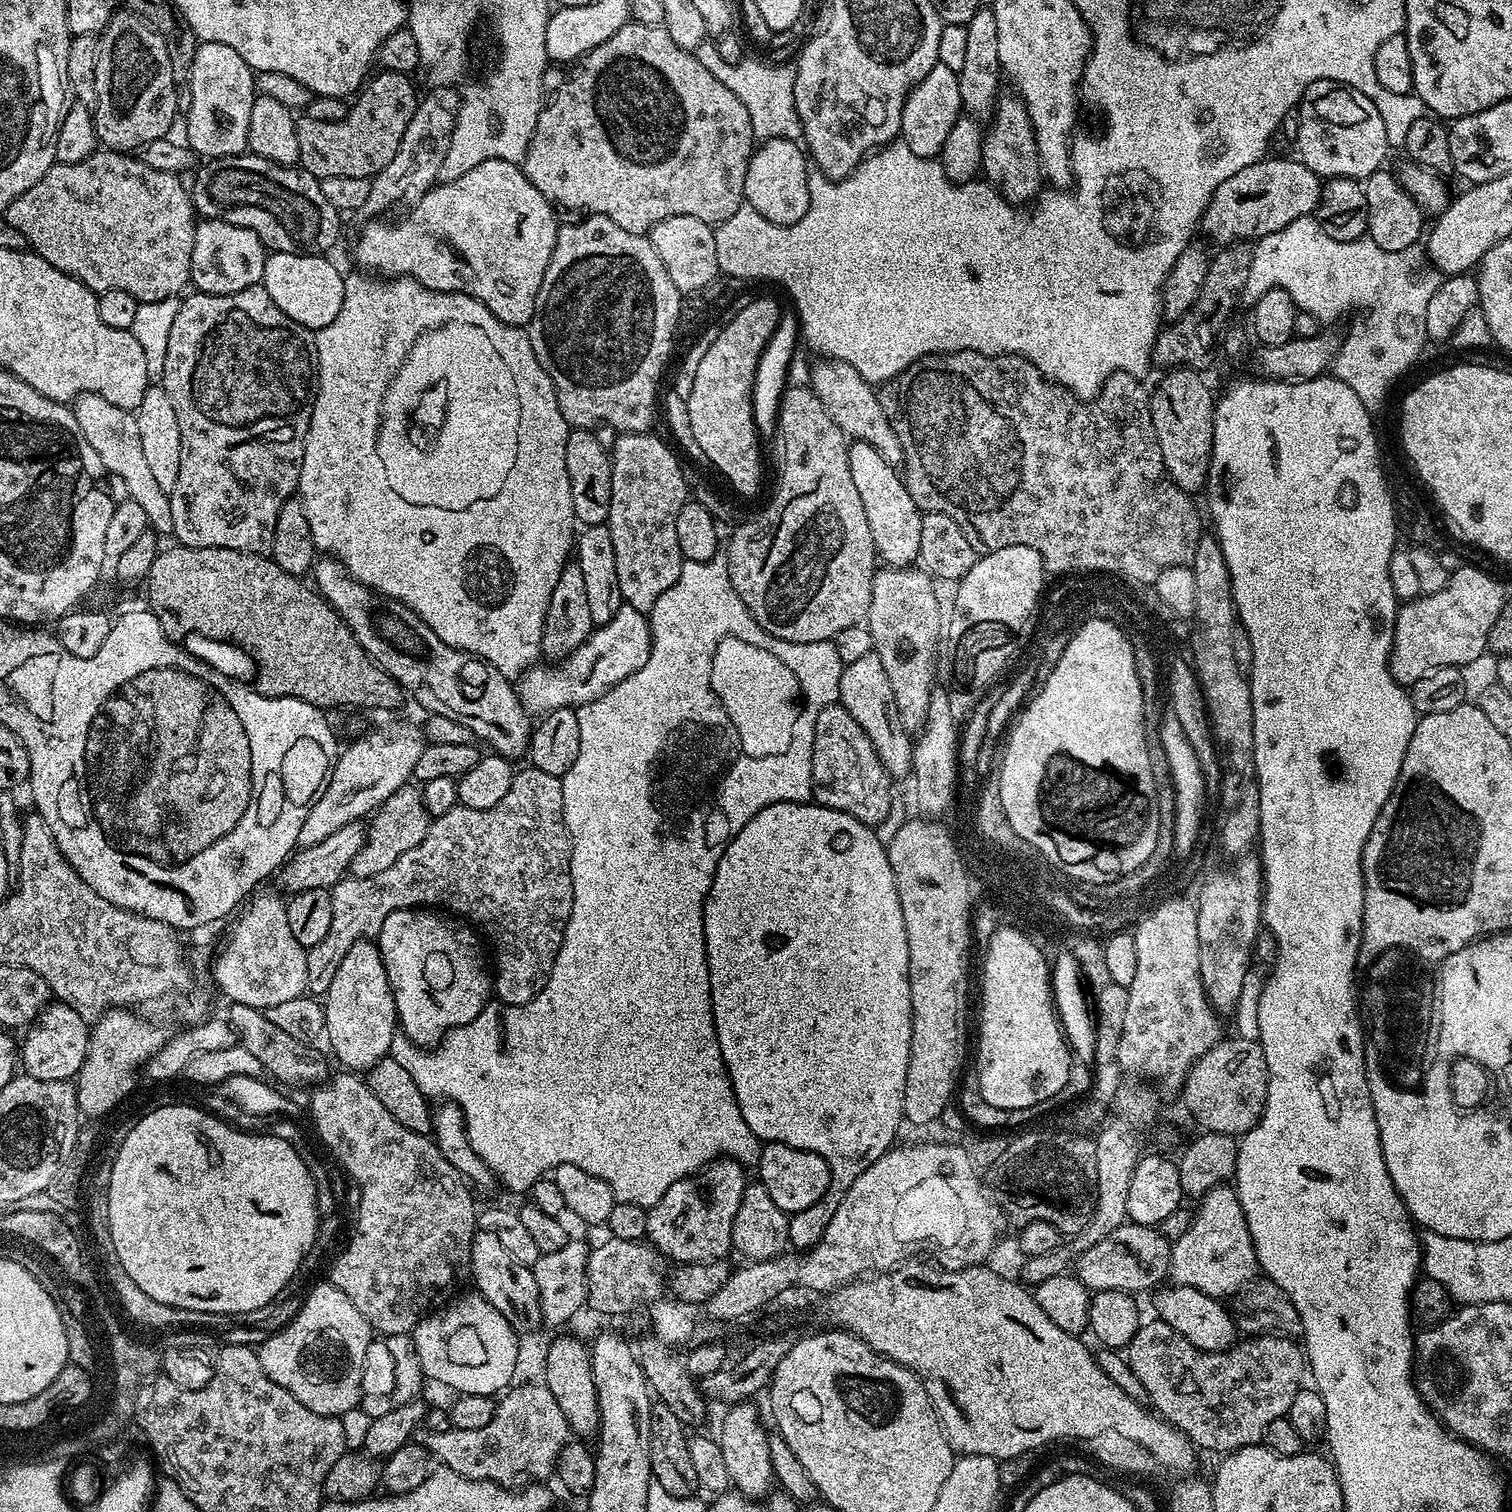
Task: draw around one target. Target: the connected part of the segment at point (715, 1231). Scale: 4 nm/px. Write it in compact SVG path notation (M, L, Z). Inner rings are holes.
M718 1158L695 1176L674 1182L657 1204L647 1209L647 1243L669 1261L676 1260L677 1265L724 1260L727 1252L733 1251L734 1218L746 1183L743 1171L745 1169L735 1159Z

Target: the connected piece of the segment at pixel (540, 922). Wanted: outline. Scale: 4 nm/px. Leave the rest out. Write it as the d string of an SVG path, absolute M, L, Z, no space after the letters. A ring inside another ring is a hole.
M525 766L521 772L519 769L513 775L510 791L506 793L506 798L502 798L502 802L498 802L498 806L490 806L490 810L470 810L459 806L451 808L429 823L426 838L422 838L414 850L406 850L406 854L402 854L402 858L398 858L390 870L382 870L382 874L374 874L370 878L339 880L330 890L330 930L326 938L318 942L318 946L307 949L307 991L317 998L323 998L330 990L330 982L334 982L334 973L338 971L342 958L346 958L346 950L350 950L354 942L375 937L390 914L403 908L435 906L449 913L457 912L452 913L457 917L467 918L483 933L486 940L488 935L487 943L496 947L494 996L501 1000L501 1005L525 1004L534 999L546 986L564 941L574 898L570 874L572 840L564 824L560 781L561 777L542 774L542 770Z

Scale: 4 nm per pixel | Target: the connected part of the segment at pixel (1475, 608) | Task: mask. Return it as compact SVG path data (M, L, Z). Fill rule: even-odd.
M1460 568L1449 575L1448 585L1438 590L1438 594L1421 595L1417 599L1401 603L1396 613L1396 633L1392 643L1392 676L1399 684L1411 686L1436 668L1460 668L1463 664L1473 662L1474 658L1486 652L1488 635L1504 608L1505 599L1503 586L1490 573L1483 572L1480 568Z

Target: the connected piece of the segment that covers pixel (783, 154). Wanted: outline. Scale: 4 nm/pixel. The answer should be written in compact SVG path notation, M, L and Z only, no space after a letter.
M788 139L765 140L753 151L746 170L744 198L747 207L758 210L762 218L775 224L793 224L806 214L812 191L808 188L810 171L806 152L797 141Z

